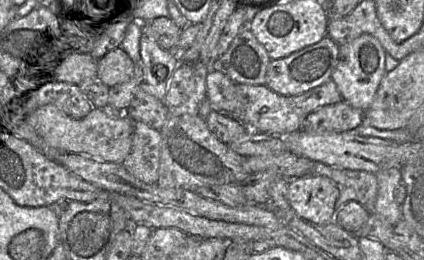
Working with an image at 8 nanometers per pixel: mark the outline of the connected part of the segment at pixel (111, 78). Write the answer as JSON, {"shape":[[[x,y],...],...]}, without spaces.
{"shape":[[[121,48],[99,58],[97,79],[109,88],[127,82],[135,72],[135,64]]]}

